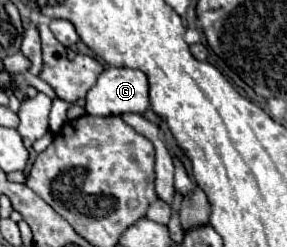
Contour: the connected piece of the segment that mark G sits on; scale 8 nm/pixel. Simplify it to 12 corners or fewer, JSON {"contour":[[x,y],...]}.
{"contour":[[108,66],[86,94],[94,116],[142,114],[142,70]]}

